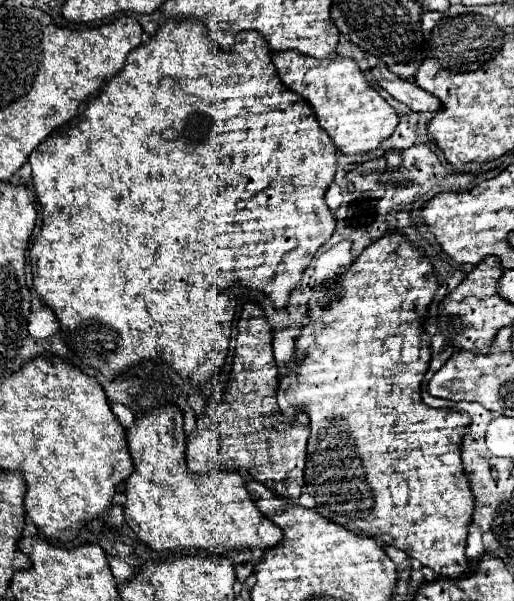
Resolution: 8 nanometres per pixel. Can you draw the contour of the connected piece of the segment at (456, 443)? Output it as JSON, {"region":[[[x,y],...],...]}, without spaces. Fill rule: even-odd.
{"region":[[[387,234],[387,236],[379,238],[377,242],[373,242],[371,246],[367,246],[363,250],[363,254],[343,274],[339,274],[339,280],[333,286],[319,290],[309,300],[311,316],[309,316],[307,324],[303,326],[303,330],[297,338],[297,346],[295,346],[297,360],[301,356],[303,356],[303,360],[299,360],[295,364],[295,368],[285,378],[279,380],[277,402],[279,402],[281,414],[285,418],[295,418],[299,414],[309,416],[305,484],[307,484],[307,492],[315,498],[317,512],[321,516],[325,516],[327,520],[331,520],[335,524],[341,524],[347,530],[359,530],[359,534],[373,538],[379,546],[401,548],[411,560],[417,560],[421,566],[427,566],[427,568],[435,570],[435,574],[439,578],[459,580],[471,568],[471,562],[465,556],[465,548],[467,548],[469,524],[473,522],[475,496],[473,496],[473,488],[467,480],[467,474],[463,470],[463,460],[461,460],[463,436],[467,434],[467,430],[471,426],[471,418],[467,414],[461,414],[461,412],[455,412],[455,410],[429,408],[421,400],[421,382],[423,382],[423,376],[429,368],[429,358],[431,358],[429,338],[421,328],[421,318],[425,314],[425,308],[431,304],[431,300],[437,292],[437,286],[439,284],[437,284],[437,278],[433,276],[433,266],[429,264],[429,260],[413,244],[409,244],[401,234]],[[337,290],[341,292],[339,296],[333,294]]]}

